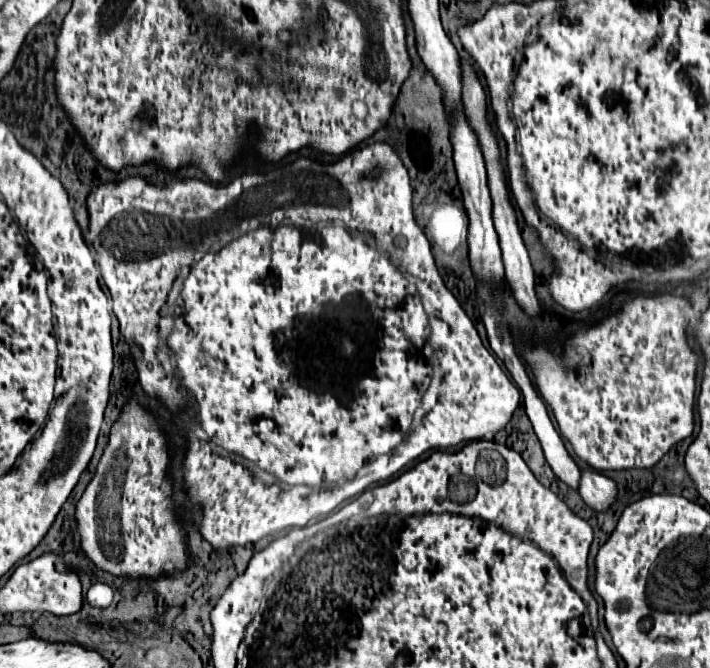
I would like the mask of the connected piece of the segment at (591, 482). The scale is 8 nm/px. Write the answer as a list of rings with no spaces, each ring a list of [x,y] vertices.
[[[585,468],[581,472],[581,480],[579,480],[579,494],[593,510],[601,512],[601,510],[607,510],[615,502],[617,488],[611,478],[603,476],[601,472],[595,472],[591,468]]]

